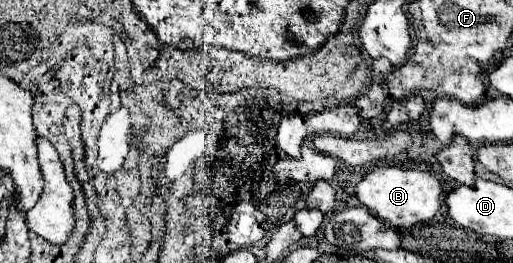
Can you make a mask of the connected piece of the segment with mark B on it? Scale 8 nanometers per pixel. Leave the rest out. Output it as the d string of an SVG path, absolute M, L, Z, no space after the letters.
M377 167L355 185L355 197L359 199L359 203L393 227L411 227L435 217L441 205L441 193L443 185L433 175L397 167Z

